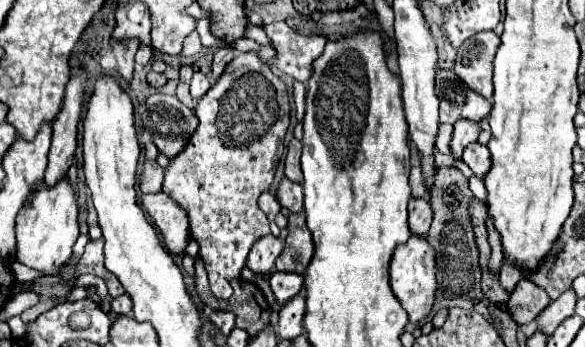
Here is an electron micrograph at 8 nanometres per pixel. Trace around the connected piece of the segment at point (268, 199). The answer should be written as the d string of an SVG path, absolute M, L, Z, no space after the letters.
M262 193L260 195L260 209L268 215L268 221L270 221L270 229L272 229L272 233L274 235L280 235L280 229L276 227L276 223L274 223L274 217L278 215L278 211L280 211L280 203L278 203L278 199L276 199L276 195L274 193Z

